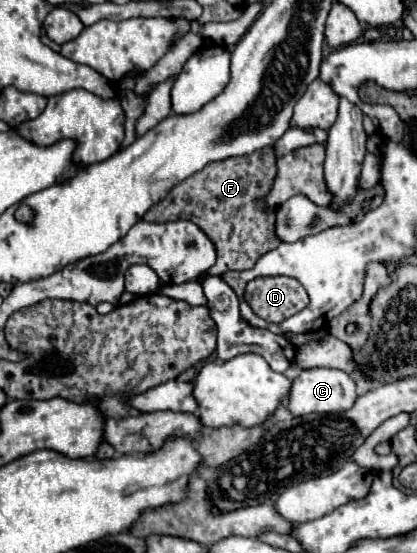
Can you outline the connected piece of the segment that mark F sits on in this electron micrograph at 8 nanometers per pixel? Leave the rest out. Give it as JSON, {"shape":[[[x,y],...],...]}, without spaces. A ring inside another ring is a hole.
{"shape":[[[266,147],[250,155],[210,163],[202,171],[178,183],[162,201],[152,205],[146,213],[146,221],[166,223],[188,219],[196,223],[214,243],[218,253],[218,259],[214,267],[208,269],[208,275],[224,275],[226,271],[252,269],[264,253],[280,245],[274,235],[276,215],[266,213],[262,205],[262,197],[270,191],[276,173],[274,161],[274,149]]]}

